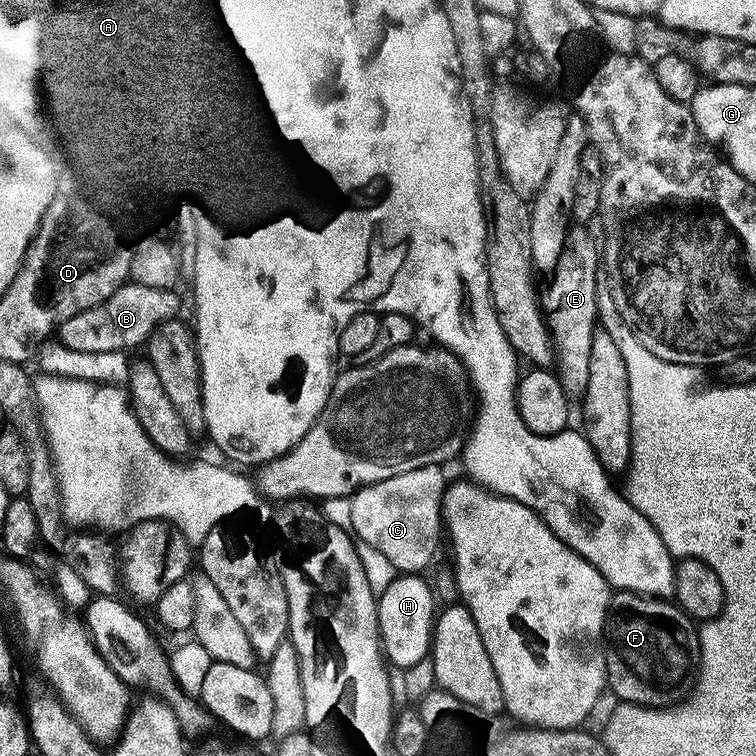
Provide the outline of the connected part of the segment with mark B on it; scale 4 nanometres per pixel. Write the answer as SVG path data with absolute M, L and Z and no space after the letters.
M124 285L102 306L94 306L78 318L70 318L60 328L59 343L67 348L88 354L110 354L114 352L131 353L131 348L143 349L153 334L164 324L181 319L184 304L180 301L179 291L150 290L150 286Z

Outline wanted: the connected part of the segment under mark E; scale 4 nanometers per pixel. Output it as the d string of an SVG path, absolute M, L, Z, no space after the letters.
M584 226L568 233L558 266L551 273L552 285L542 300L547 313L552 345L556 347L560 385L569 398L583 398L590 386L590 353L598 331L598 294L602 287L602 248Z

